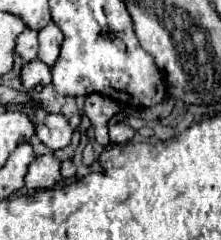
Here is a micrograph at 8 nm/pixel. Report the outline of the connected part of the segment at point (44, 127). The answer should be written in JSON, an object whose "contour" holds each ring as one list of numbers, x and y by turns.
{"contour":[[48,114,38,126,36,126,36,136,44,146,50,150,60,150,70,144,72,138,72,128,68,120,60,114]]}

